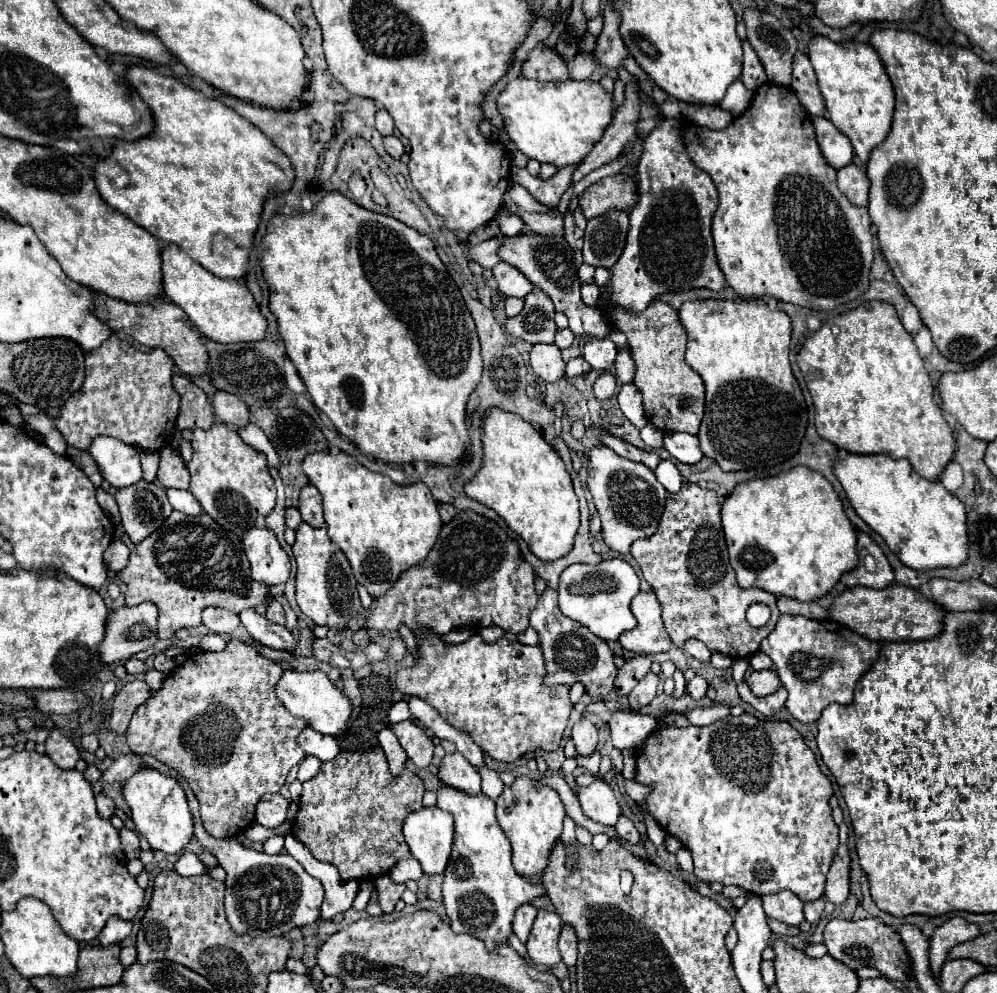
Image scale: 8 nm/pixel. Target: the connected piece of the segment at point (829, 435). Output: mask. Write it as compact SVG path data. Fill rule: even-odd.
M870 301L836 315L804 341L796 361L812 395L816 431L822 439L848 453L884 453L892 459L908 459L918 475L928 481L938 479L938 473L954 455L954 431L932 401L932 381L924 359L918 355L912 335L902 327L894 305Z

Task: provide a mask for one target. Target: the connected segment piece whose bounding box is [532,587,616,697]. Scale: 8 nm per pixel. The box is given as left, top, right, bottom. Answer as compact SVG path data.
M550 587L540 595L540 601L536 609L532 611L532 627L536 633L540 633L540 649L544 653L546 661L546 685L574 685L576 681L584 683L586 691L598 697L606 697L608 691L614 687L614 677L616 677L616 667L612 663L612 651L594 633L590 633L584 625L570 621L564 617L558 609L558 593Z

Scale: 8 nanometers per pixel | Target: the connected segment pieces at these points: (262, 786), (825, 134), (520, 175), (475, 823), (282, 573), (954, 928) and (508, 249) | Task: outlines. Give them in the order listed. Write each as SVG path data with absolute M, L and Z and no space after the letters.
M232 639L222 653L196 653L178 665L164 681L162 689L140 705L126 731L126 741L132 753L148 753L164 765L176 769L200 803L200 817L204 829L216 839L238 837L254 821L256 803L268 795L278 793L286 781L288 771L304 759L296 737L306 727L304 719L292 717L274 695L274 685L282 675L282 667L262 657L244 641Z
M812 117L812 125L816 129L816 141L820 145L820 151L828 163L832 163L834 169L840 169L844 165L852 163L852 145L848 137L844 137L826 117Z
M566 165L564 169L558 169L558 173L546 181L532 177L526 169L512 167L512 181L526 187L542 205L554 209L558 205L560 197L564 195L564 191L570 187L572 173L576 171L576 167L578 165Z
M444 783L436 789L438 807L454 815L454 847L450 855L450 865L444 871L444 907L454 933L470 933L486 943L488 949L498 943L506 943L512 933L514 911L530 903L530 899L544 895L542 885L530 885L512 867L510 841L500 829L494 813L494 801L484 793L468 797Z
M248 529L242 537L242 545L250 561L254 581L266 583L268 587L286 583L290 575L290 559L270 529Z
M952 917L940 927L936 927L932 939L930 939L930 967L938 975L948 951L964 941L972 941L976 935L980 935L980 927L974 923L968 923L964 917Z
M520 233L514 237L498 235L500 247L498 247L498 257L500 261L508 261L510 265L516 265L532 281L534 287L544 289L548 297L552 299L556 311L564 313L570 321L572 333L582 339L584 335L594 341L594 339L606 339L610 335L610 327L602 313L596 307L588 307L580 299L580 279L576 275L576 265L574 265L574 251L566 243L564 237L544 237L538 233Z

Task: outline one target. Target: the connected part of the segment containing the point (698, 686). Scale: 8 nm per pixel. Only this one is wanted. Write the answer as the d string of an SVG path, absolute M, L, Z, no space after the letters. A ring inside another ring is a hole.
M694 677L688 685L686 685L686 693L692 697L692 699L702 699L706 695L706 689L708 689L708 683L704 677Z

